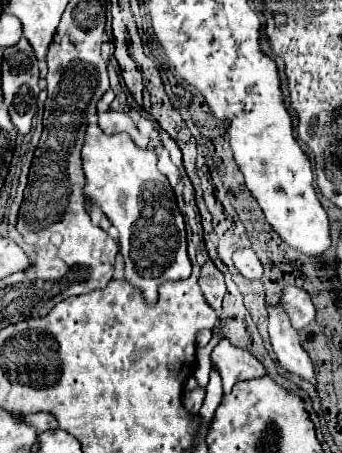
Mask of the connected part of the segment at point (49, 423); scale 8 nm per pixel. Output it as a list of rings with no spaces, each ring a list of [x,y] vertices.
[[[34,413],[34,415],[20,415],[20,419],[24,419],[26,423],[32,423],[36,427],[38,433],[44,433],[48,429],[56,429],[58,421],[54,415],[50,413]]]

